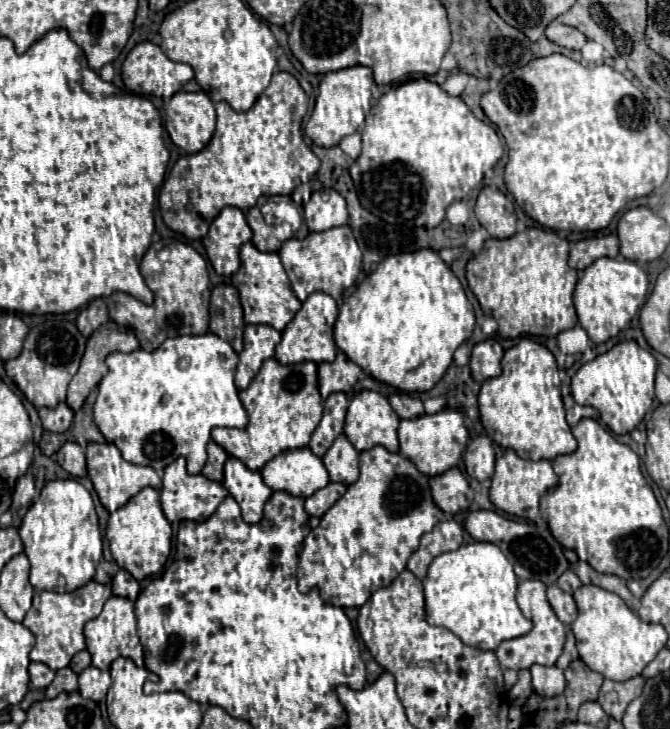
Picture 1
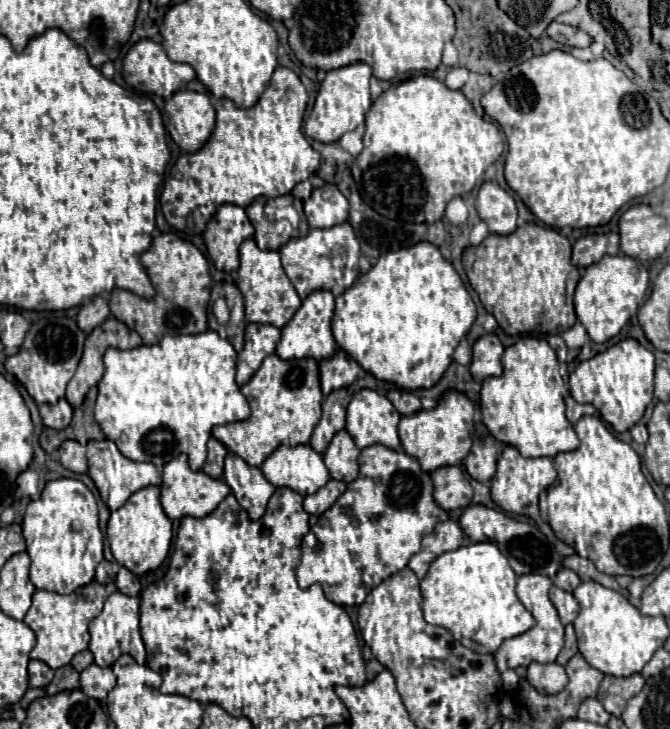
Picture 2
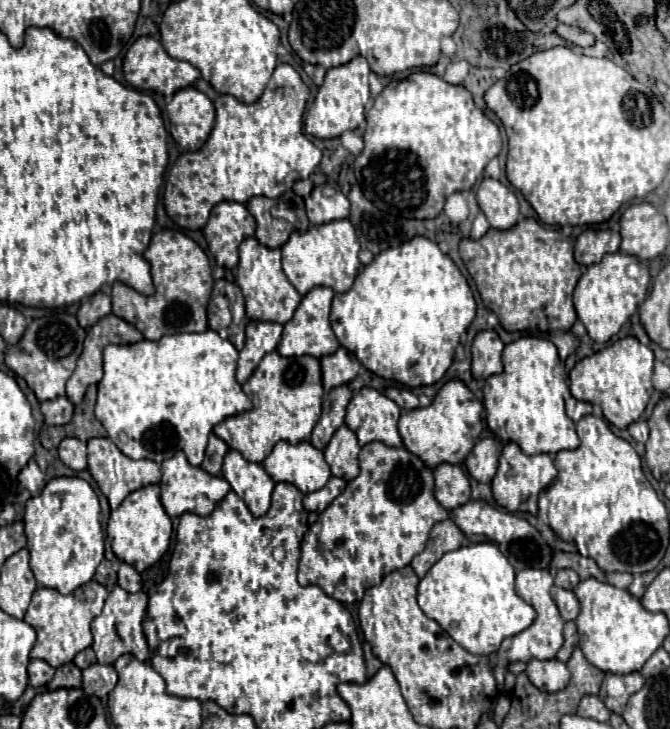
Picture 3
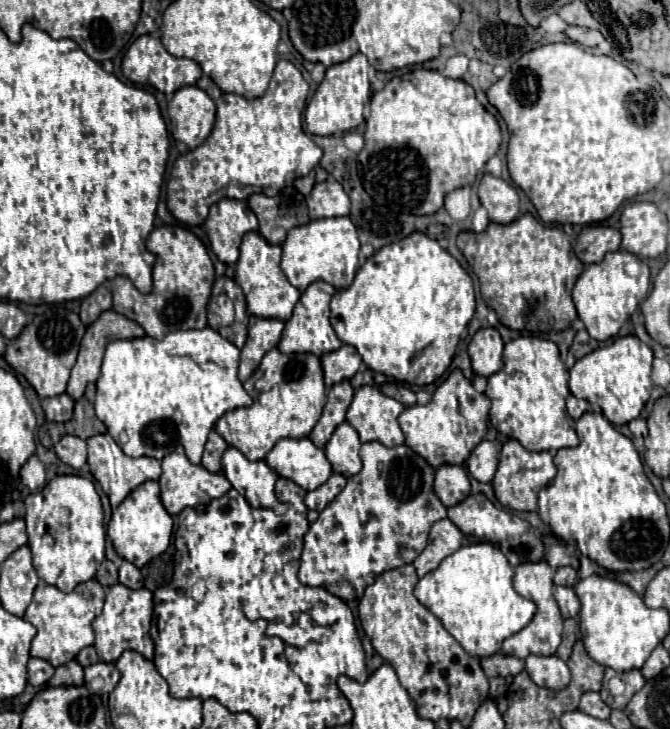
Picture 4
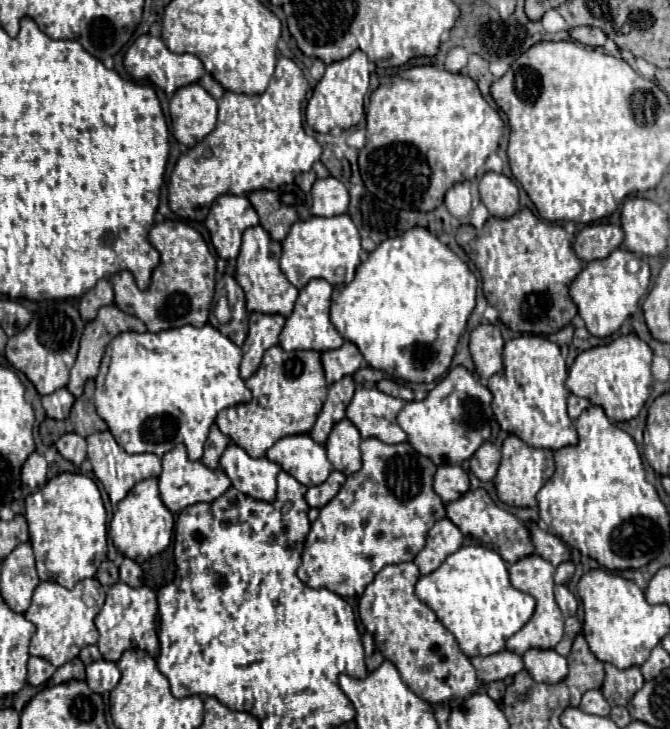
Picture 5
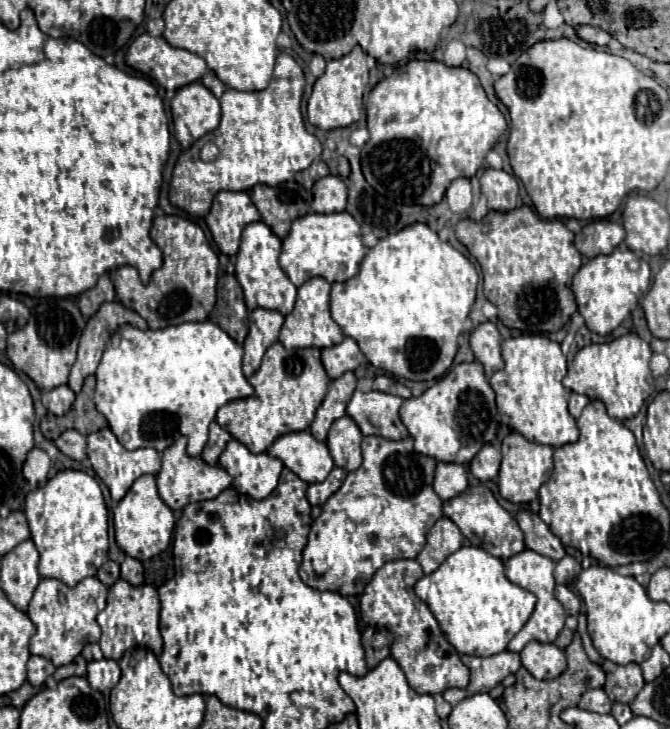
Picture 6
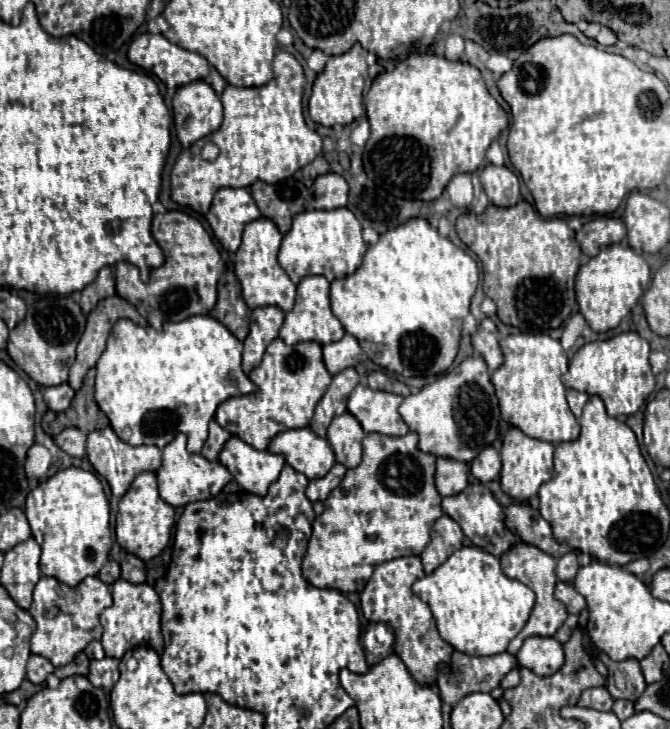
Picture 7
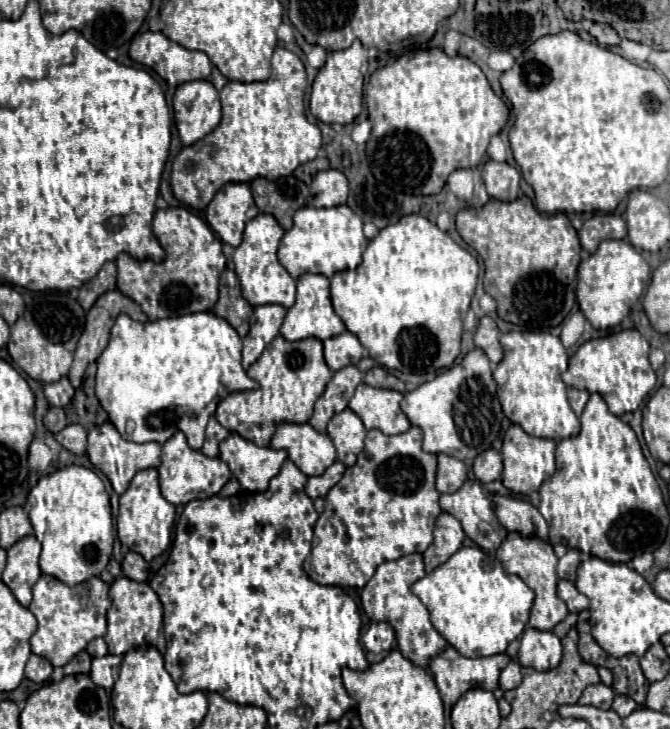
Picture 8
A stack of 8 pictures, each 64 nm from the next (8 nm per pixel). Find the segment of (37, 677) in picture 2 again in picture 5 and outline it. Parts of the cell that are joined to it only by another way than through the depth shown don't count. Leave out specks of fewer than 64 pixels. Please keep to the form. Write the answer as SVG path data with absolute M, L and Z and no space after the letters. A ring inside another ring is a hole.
M32 656L28 660L28 684L32 684L32 686L44 686L52 678L54 672L56 672L56 668L44 658Z

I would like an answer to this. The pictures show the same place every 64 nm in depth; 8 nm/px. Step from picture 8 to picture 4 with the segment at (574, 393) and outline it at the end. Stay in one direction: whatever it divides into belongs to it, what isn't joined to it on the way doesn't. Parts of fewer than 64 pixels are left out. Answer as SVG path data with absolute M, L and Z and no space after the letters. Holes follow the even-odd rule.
M572 394L568 396L566 404L568 404L568 414L570 414L570 418L572 418L572 420L578 420L584 412L588 412L588 410L590 410L590 402L588 402L588 400L574 398Z

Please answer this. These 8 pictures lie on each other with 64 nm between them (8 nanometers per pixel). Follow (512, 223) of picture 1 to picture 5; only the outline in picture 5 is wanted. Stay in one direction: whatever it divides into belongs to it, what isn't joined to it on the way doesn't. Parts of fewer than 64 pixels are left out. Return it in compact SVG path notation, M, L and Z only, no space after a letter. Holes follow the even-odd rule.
M486 172L480 180L480 196L488 212L498 218L508 218L520 208L518 186L504 174Z

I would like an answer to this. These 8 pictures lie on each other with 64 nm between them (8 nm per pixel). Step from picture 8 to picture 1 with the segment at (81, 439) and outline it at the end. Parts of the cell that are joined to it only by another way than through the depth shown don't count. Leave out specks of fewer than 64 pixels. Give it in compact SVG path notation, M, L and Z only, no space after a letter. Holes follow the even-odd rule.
M66 442L56 452L56 460L72 476L86 476L86 454L84 454L84 448L80 444Z

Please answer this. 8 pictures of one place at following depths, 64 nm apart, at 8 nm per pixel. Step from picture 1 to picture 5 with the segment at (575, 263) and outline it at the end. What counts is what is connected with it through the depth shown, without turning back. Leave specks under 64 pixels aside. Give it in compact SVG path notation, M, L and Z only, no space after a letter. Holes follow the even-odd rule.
M588 224L574 240L574 250L580 260L602 260L612 250L616 250L624 240L624 232L616 224Z

